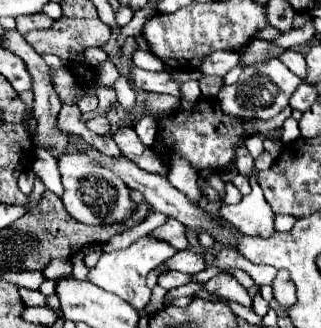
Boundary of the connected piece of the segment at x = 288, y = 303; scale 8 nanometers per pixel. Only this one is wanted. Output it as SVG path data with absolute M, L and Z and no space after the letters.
M279 270L271 286L273 286L275 300L281 304L283 312L289 312L289 308L297 302L297 296L295 296L295 286L293 286L293 280L289 278L289 274L285 274L285 270Z

